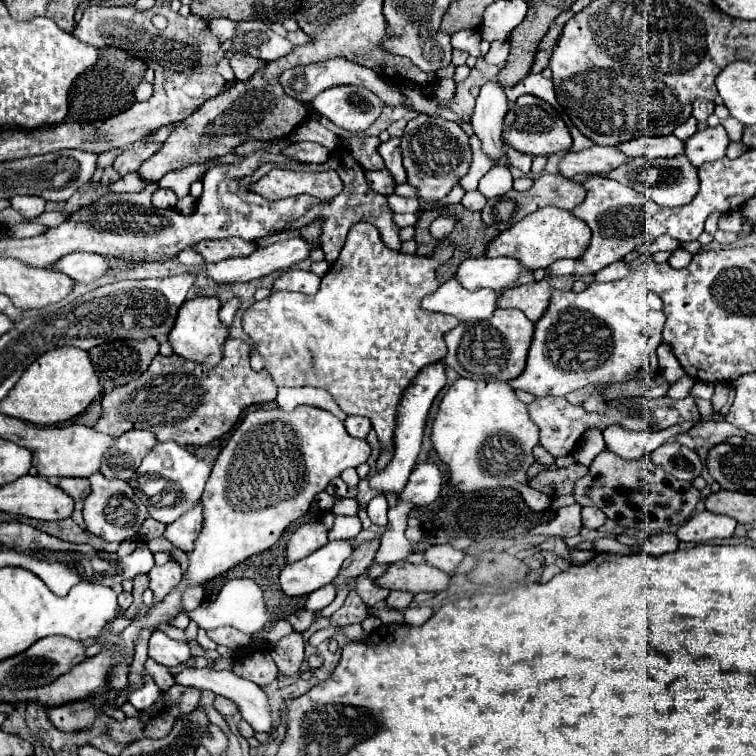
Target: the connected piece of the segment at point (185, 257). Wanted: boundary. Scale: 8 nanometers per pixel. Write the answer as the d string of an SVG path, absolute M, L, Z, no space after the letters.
M187 248L187 250L179 252L177 260L179 260L181 264L187 264L187 266L197 266L197 264L203 264L203 256L199 256L193 248Z

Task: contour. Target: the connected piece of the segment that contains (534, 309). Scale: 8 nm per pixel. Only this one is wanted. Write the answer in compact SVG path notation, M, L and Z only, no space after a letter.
M533 282L533 284L521 284L513 286L509 290L503 290L497 296L497 308L517 308L523 310L525 316L531 322L537 322L543 312L547 310L549 298L551 298L551 286L547 282Z

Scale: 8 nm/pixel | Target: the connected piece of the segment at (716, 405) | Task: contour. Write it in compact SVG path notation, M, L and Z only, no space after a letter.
M717 384L717 386L715 386L715 394L713 394L713 398L711 398L711 404L713 404L713 410L715 410L715 412L719 412L719 410L725 406L729 392L731 392L731 386L729 386L729 384Z

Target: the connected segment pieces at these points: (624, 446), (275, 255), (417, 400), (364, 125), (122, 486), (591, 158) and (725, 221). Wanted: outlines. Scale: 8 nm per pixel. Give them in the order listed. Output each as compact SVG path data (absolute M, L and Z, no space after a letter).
M611 424L603 430L603 438L607 450L615 452L625 460L639 460L659 448L667 438L677 436L677 432L683 432L685 428L687 426L681 424L679 428L669 428L663 432L631 432L621 428L619 424Z
M289 238L285 242L277 242L267 248L255 250L251 256L223 260L219 264L207 264L207 274L215 282L233 284L233 282L249 282L261 276L267 276L275 270L285 270L295 262L301 262L309 256L313 248L319 244L309 244L303 238Z
M435 362L431 366L425 366L415 376L415 380L409 384L411 388L407 388L403 392L403 396L399 400L399 406L397 406L397 426L395 426L395 436L393 436L393 440L395 440L395 458L391 460L391 464L383 472L379 472L377 476L371 478L371 488L377 488L383 494L387 494L387 492L399 494L399 490L403 490L403 486L409 480L411 470L415 468L417 454L421 450L421 438L423 438L423 428L425 428L427 412L429 412L437 392L445 386L445 382L447 382L445 366L443 366L443 362Z
M335 86L321 92L311 106L337 126L349 132L367 130L381 114L385 104L365 86Z
M97 472L89 476L89 482L91 482L91 494L85 498L85 508L83 508L87 530L107 542L131 540L141 528L143 520L147 518L147 506L141 504L133 488L123 480L107 480Z
M591 146L581 152L567 152L559 160L559 174L573 178L575 174L605 174L619 164L625 164L627 158L615 146Z
M731 211L722 214L718 221L718 228L725 232L735 232L739 234L743 228L743 218L738 211Z

